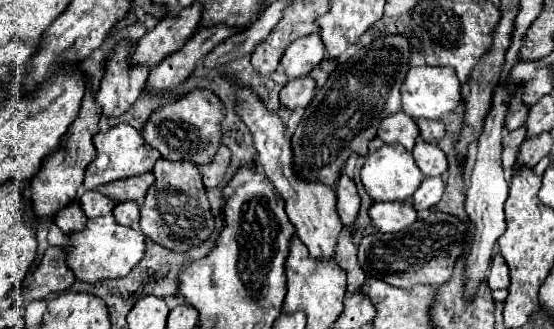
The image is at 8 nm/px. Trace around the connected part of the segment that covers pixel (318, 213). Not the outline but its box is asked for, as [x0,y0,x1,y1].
[236,89,344,259]

